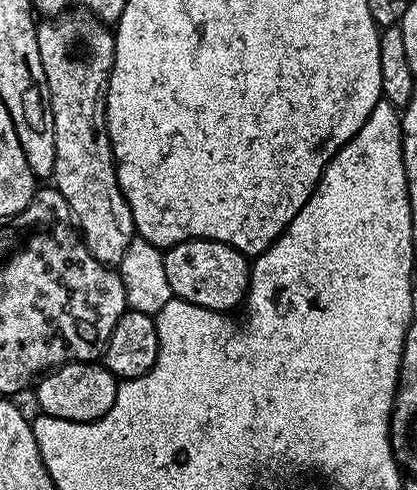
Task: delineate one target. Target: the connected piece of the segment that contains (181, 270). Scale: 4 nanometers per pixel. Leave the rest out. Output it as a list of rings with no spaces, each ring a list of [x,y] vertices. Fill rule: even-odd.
[[[191,238],[188,242],[167,247],[164,250],[164,263],[166,280],[170,280],[170,288],[175,297],[217,312],[232,312],[239,302],[241,305],[245,301],[250,277],[250,258],[249,255],[238,252],[233,246],[227,246],[224,242],[211,242],[209,238]]]

